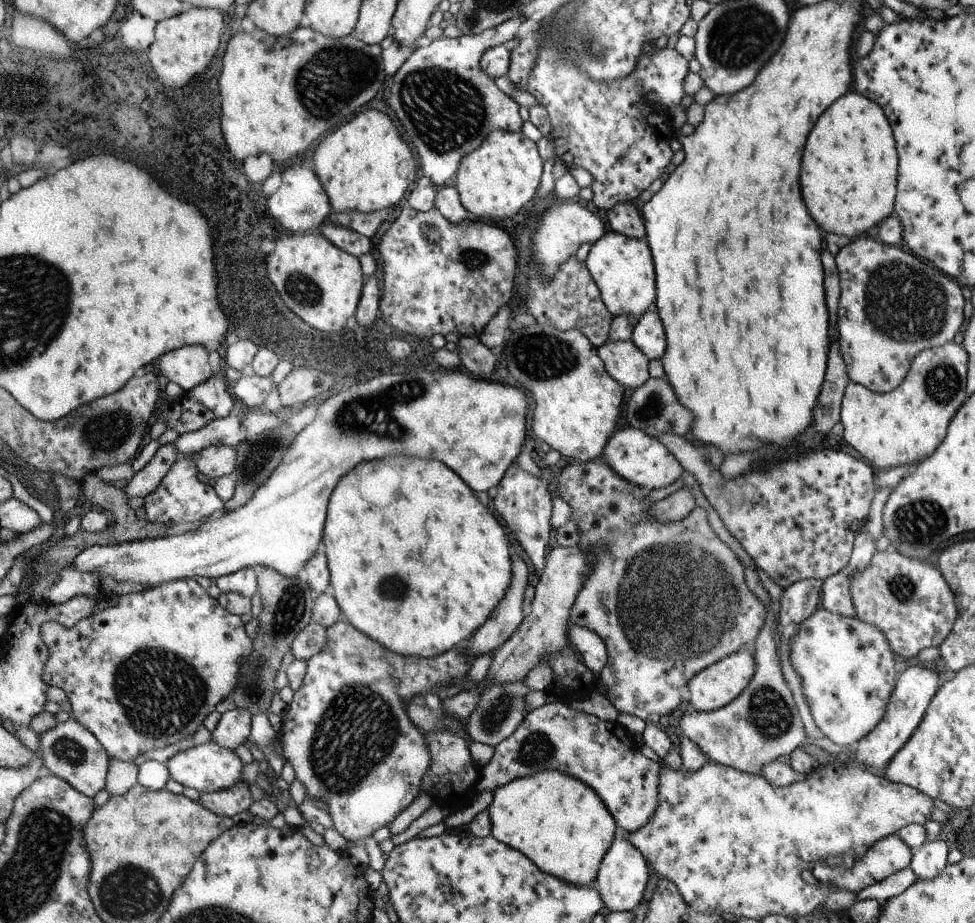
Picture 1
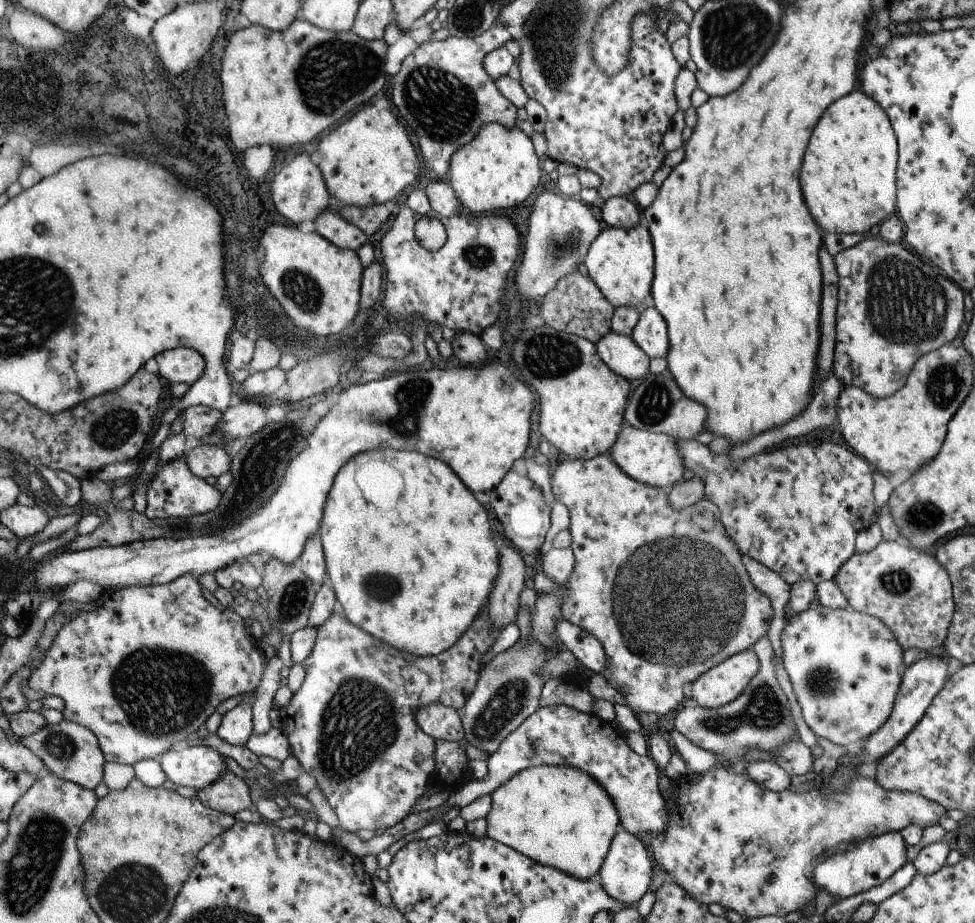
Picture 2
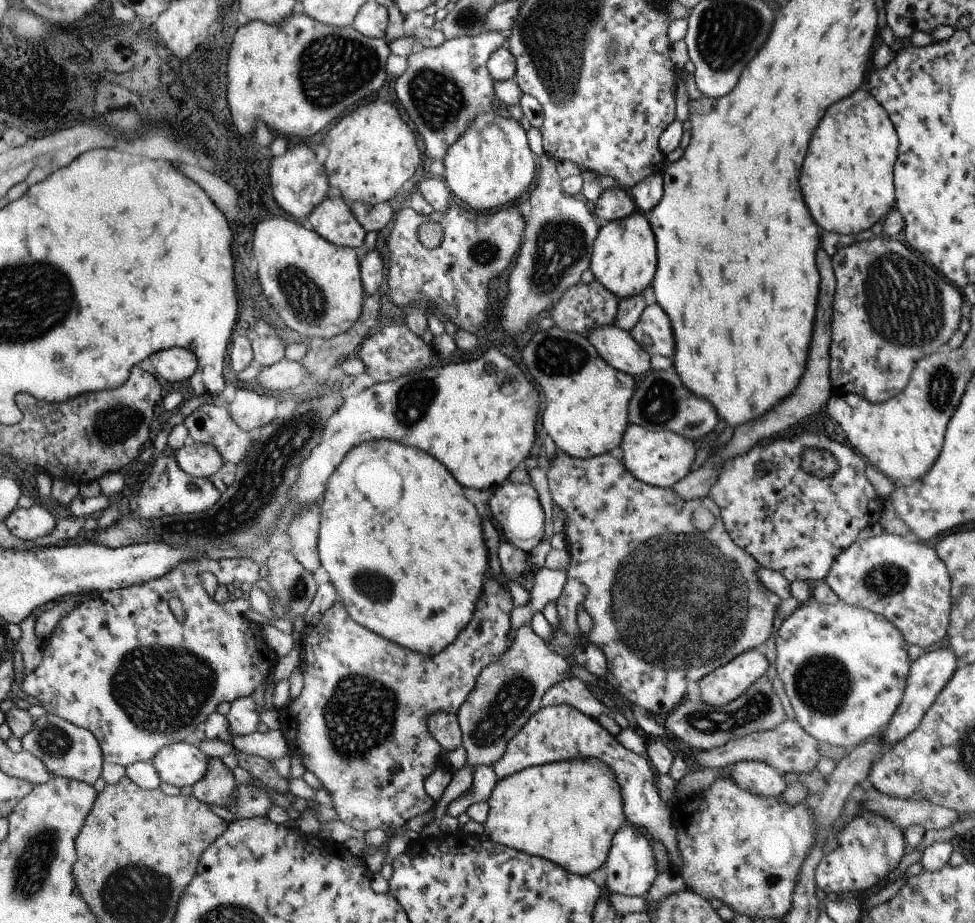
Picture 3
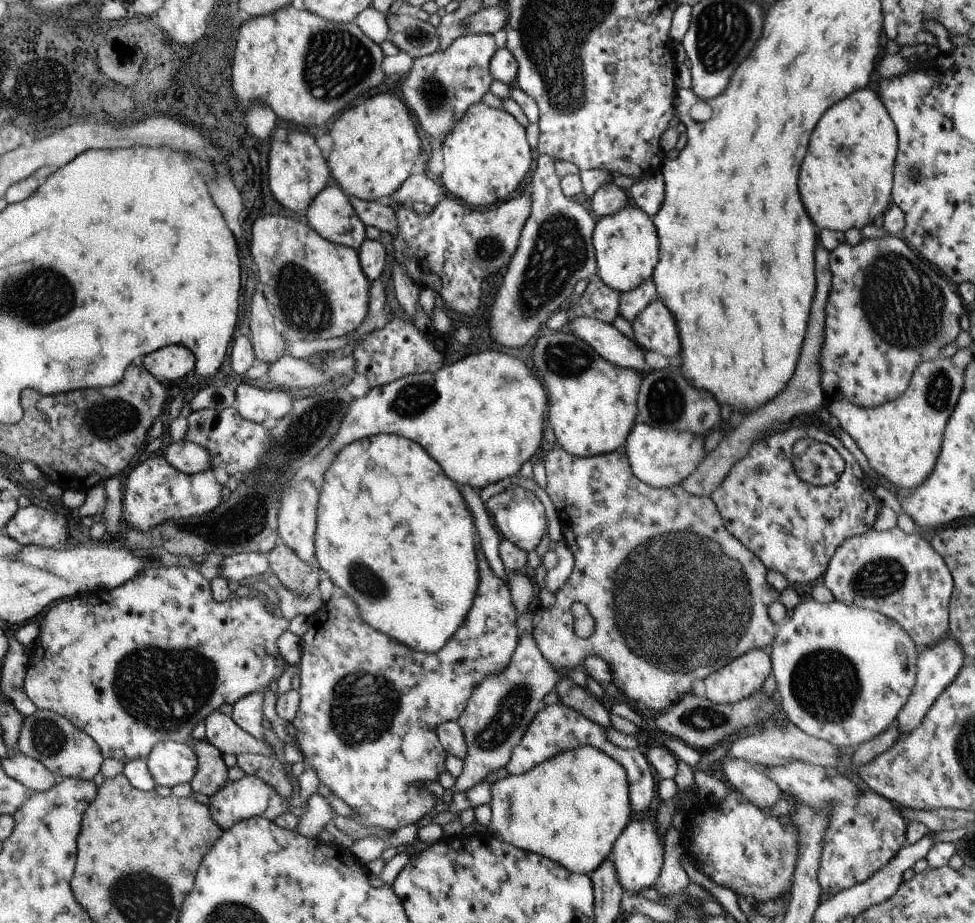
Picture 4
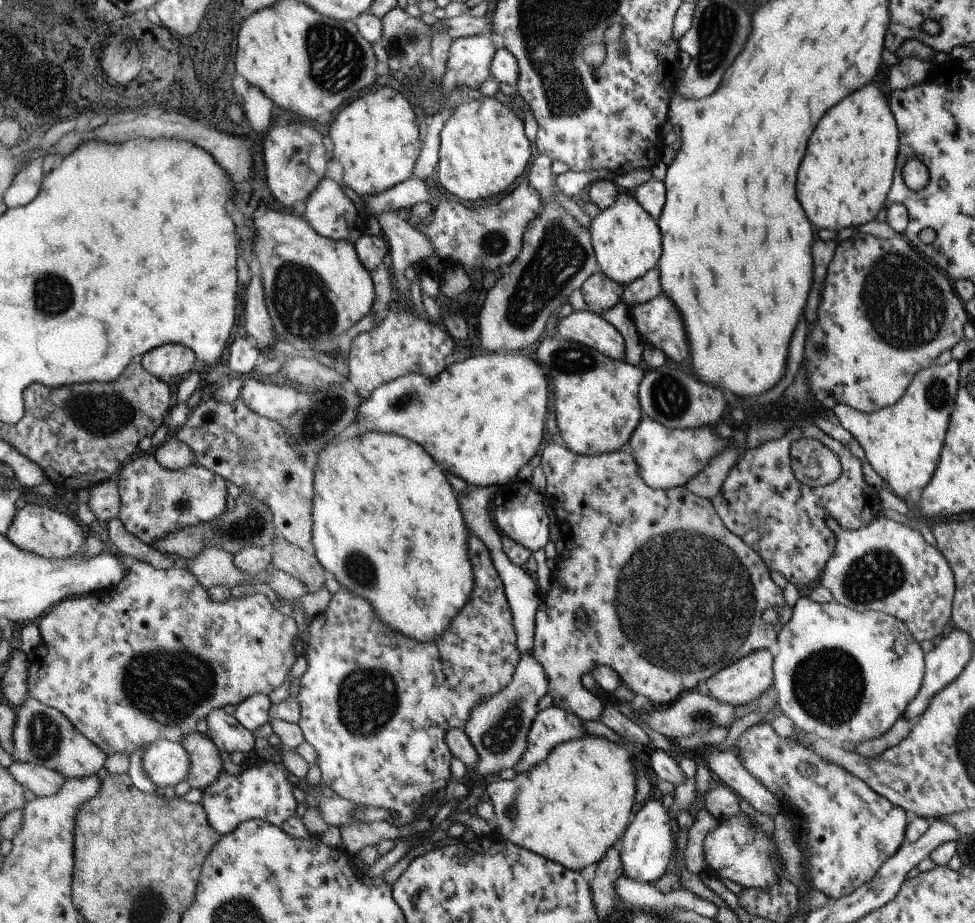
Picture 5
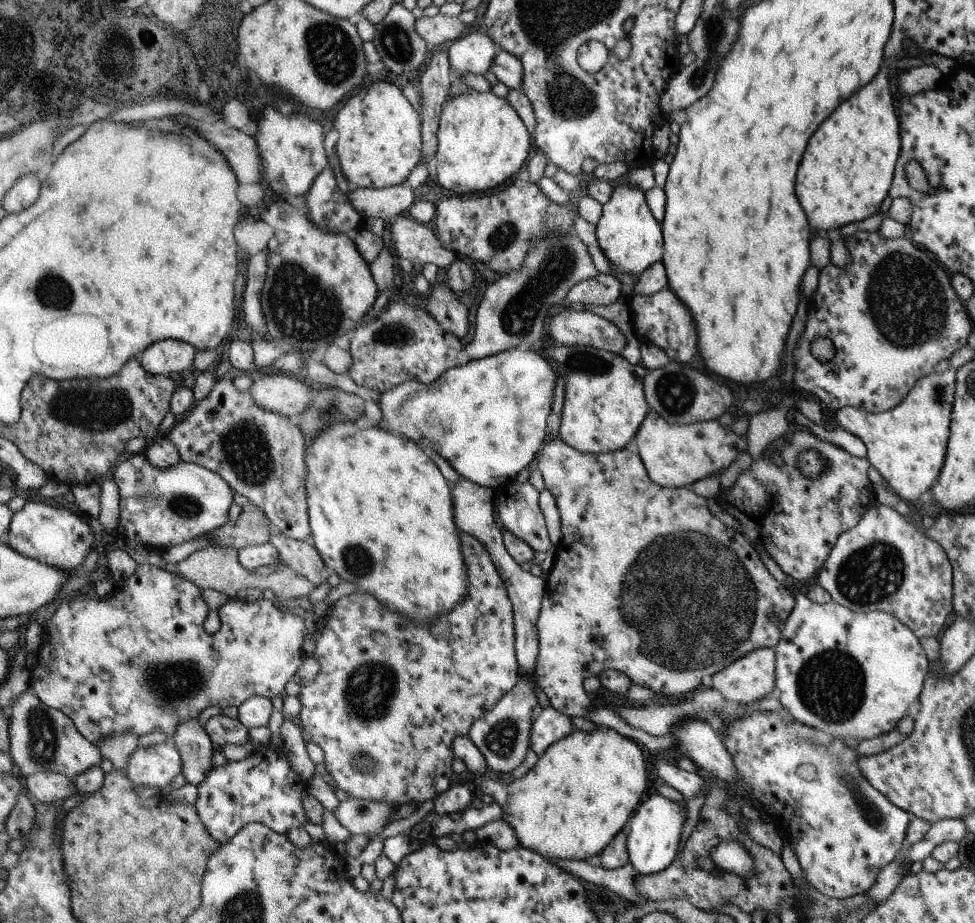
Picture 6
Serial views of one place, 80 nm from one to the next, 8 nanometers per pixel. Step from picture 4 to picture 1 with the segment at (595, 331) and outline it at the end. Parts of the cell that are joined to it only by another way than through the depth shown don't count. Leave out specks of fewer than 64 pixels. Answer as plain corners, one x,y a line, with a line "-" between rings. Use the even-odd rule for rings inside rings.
631,340
606,341
598,347
598,353
611,377
630,391
651,377
650,359

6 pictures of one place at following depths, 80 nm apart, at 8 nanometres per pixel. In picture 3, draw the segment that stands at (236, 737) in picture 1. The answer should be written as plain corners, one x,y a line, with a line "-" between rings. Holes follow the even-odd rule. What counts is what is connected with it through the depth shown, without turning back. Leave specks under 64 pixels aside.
250,695
231,702
225,722
232,736
246,736
257,731
258,718
256,702

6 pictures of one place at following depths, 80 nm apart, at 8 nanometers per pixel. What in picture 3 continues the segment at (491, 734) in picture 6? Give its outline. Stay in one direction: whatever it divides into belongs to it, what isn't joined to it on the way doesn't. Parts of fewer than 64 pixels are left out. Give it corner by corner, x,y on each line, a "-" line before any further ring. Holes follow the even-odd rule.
522,626
516,631
515,642
508,652
479,674
474,692
457,712
463,734
462,744
466,749
466,764
452,774
451,782
434,806
435,818
419,833
419,837
427,839
442,835
439,826
448,805
472,786
474,770
478,766
492,767
496,764
504,756
506,744
514,738
514,734
520,732
530,717
541,709
546,690
572,676
569,661
562,654
556,654
550,644
534,633
532,626

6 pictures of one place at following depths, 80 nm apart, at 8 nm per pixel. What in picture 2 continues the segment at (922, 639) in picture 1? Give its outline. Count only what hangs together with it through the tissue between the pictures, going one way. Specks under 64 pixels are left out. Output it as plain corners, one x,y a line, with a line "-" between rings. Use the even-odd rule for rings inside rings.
900,539
881,541
864,554
856,549
855,556
833,580
849,606
884,622
903,651
919,648
929,653
946,641
956,608
951,580
932,554
912,548

